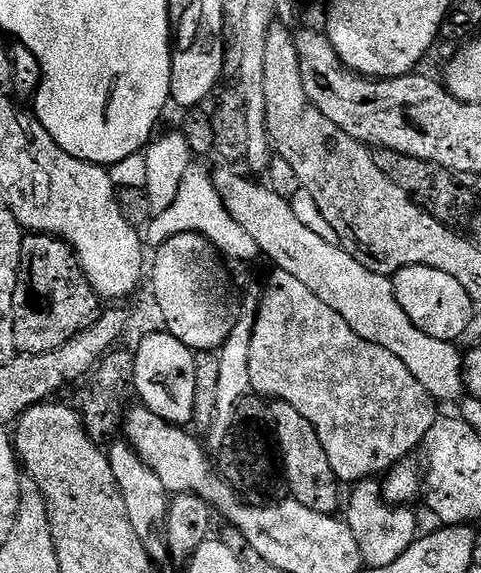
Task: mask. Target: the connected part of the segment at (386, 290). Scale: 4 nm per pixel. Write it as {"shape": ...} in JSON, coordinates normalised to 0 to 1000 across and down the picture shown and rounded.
{"shape":[[[447,300],[449,332],[466,353],[468,366],[491,384],[493,393],[518,405],[538,431],[541,442],[572,459],[570,466],[593,478],[609,478],[640,506],[651,506],[684,541],[701,541],[717,562],[751,590],[809,611],[892,681],[906,702],[952,700],[965,689],[965,616],[946,609],[936,593],[892,590],[834,541],[821,518],[819,494],[775,471],[759,471],[738,447],[726,445],[705,426],[686,428],[665,410],[642,401],[611,372],[607,351],[578,342],[563,328],[545,328],[489,300]]]}

